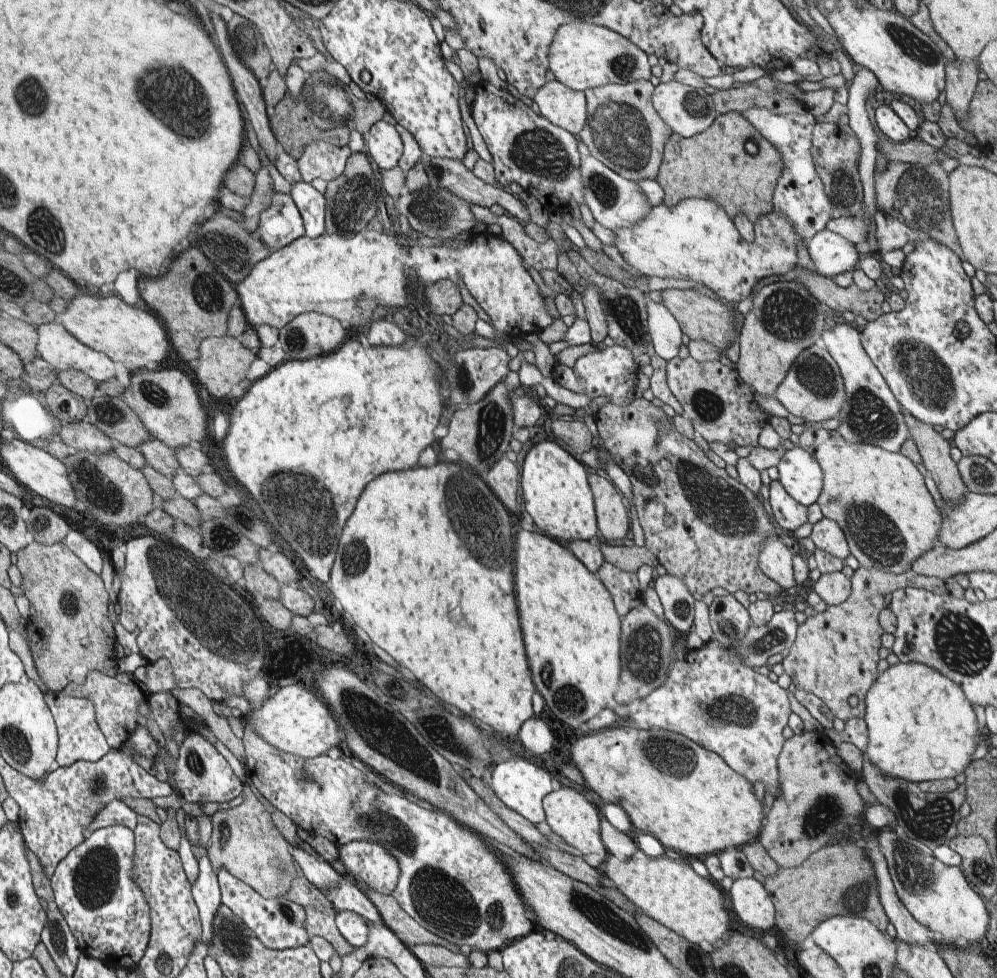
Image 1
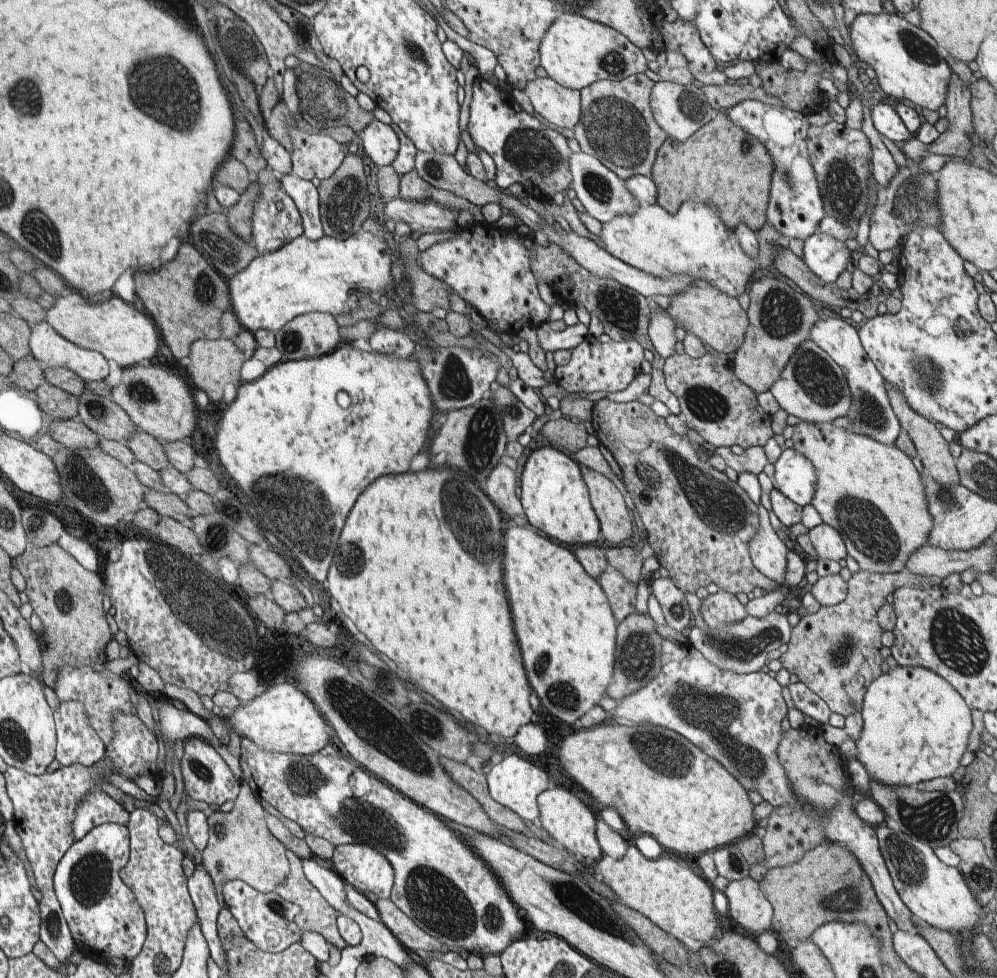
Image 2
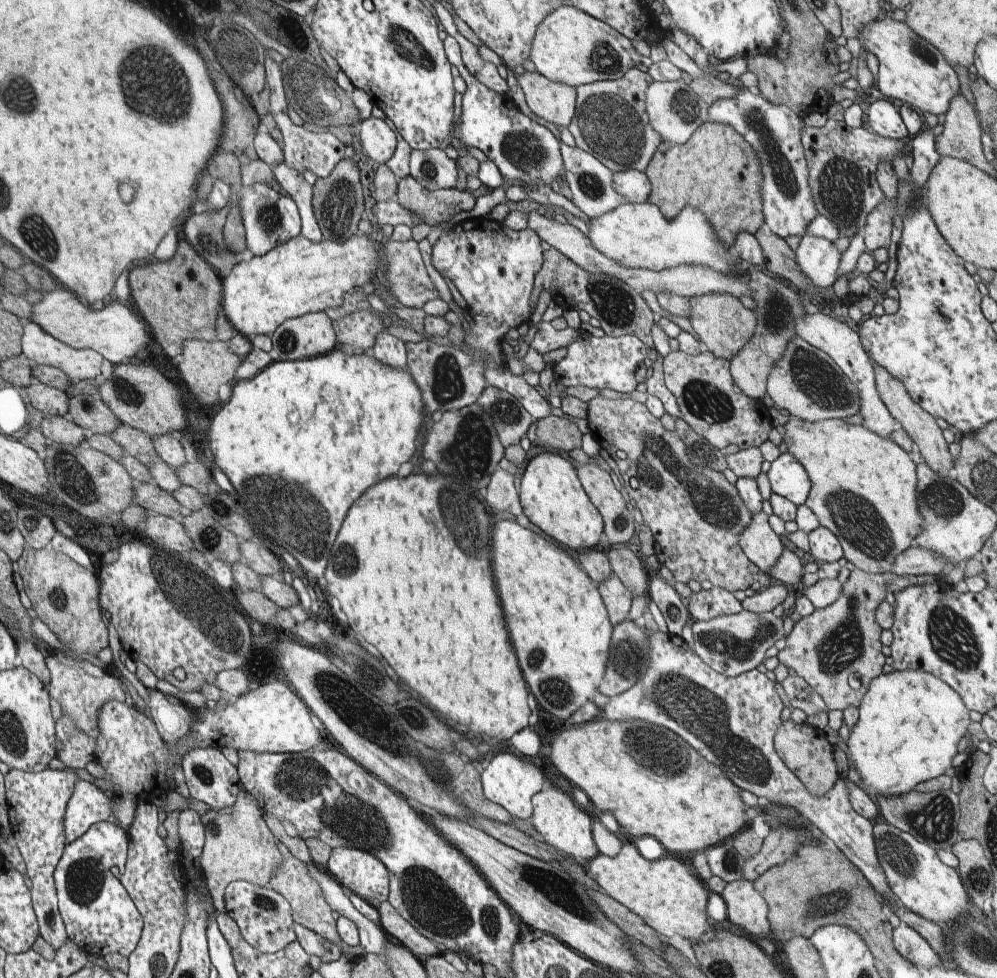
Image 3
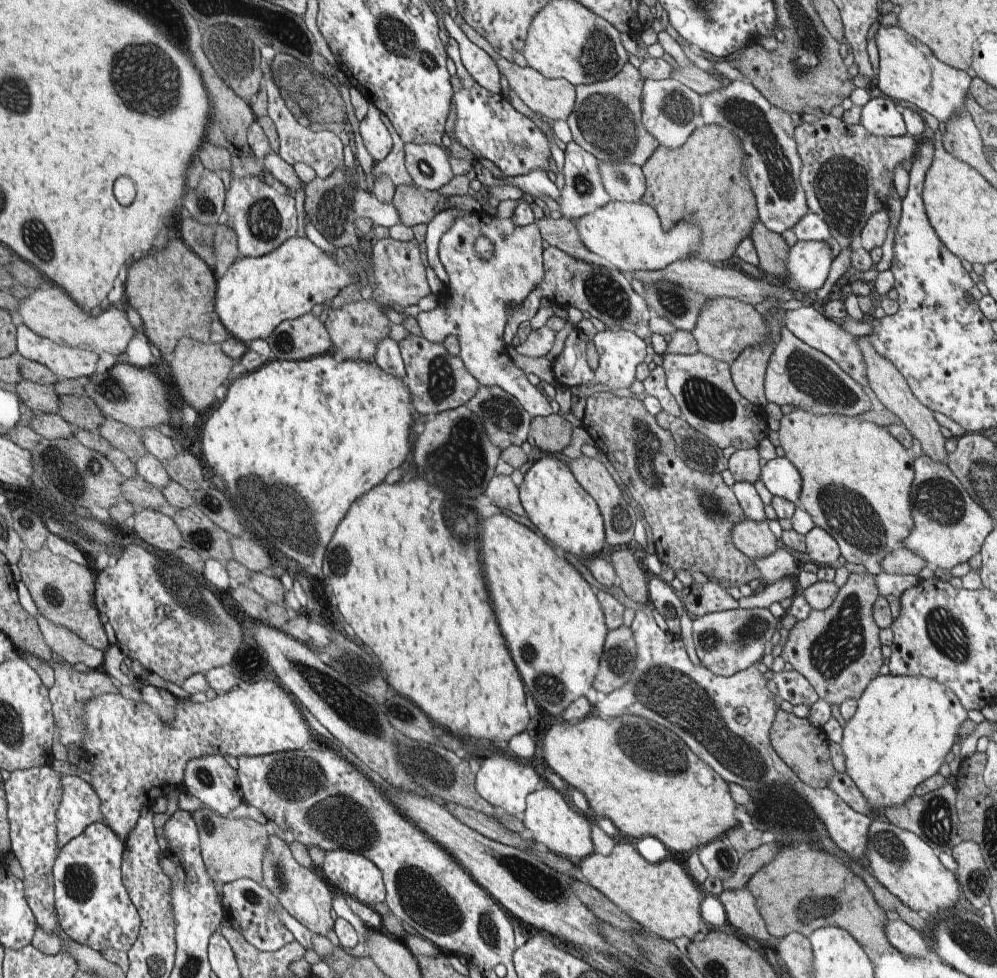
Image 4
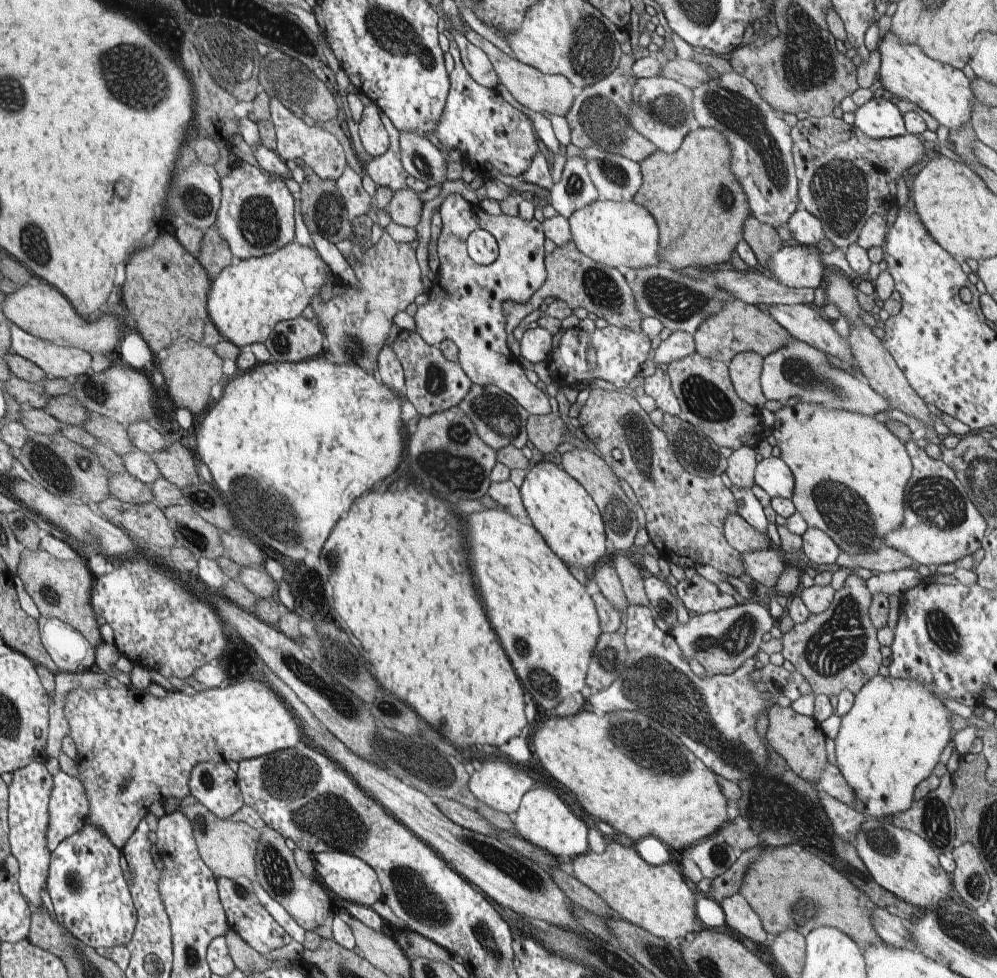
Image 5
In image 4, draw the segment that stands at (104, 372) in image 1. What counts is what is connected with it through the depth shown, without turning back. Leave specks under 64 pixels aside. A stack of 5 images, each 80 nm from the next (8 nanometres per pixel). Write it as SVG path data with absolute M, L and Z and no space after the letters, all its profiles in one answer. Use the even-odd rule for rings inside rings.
M20 324L16 326L16 350L23 358L46 366L59 379L84 378L96 373L98 354L52 342Z

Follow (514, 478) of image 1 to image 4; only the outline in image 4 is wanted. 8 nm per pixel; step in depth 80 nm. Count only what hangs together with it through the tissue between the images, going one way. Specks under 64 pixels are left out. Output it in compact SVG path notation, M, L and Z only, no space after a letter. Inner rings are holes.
M495 475L490 480L485 494L491 504L500 510L508 510L520 518L527 516L519 498L519 488L511 480L511 476Z

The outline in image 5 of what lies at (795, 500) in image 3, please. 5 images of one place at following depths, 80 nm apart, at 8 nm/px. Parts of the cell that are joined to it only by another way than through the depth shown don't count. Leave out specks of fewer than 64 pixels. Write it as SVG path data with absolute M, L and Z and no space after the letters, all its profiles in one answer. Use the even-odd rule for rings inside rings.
M770 457L762 460L756 466L754 481L772 499L775 497L792 499L795 479L790 468L781 458Z

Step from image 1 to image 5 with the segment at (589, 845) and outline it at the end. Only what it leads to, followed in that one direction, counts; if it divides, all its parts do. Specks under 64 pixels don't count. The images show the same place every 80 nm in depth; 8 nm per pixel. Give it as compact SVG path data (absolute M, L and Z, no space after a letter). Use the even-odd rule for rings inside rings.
M538 786L536 790L530 790L524 794L519 810L512 816L516 829L521 833L523 839L534 846L542 848L556 858L574 858L589 852L589 828L574 816L567 804L564 804L554 790Z

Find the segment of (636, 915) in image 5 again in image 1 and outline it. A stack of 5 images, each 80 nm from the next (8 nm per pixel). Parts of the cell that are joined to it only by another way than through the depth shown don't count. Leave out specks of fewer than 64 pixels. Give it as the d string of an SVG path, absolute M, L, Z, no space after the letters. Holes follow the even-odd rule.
M636 850L628 860L608 855L599 869L638 911L690 943L709 942L715 946L731 933L728 929L731 914L724 906L720 886L709 877L698 876L692 866L677 855L667 851L663 856L650 858L642 850Z

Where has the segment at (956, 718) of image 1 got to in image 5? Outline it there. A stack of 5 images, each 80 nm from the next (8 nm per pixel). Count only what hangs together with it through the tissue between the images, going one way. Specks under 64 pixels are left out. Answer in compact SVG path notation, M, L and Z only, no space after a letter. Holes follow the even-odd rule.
M877 675L869 682L866 682L864 687L855 695L855 702L853 703L850 712L842 717L839 734L834 740L836 743L837 768L840 770L847 785L851 787L851 790L855 793L856 797L855 804L850 806L859 814L871 819L889 819L896 814L910 809L914 800L914 790L918 787L918 784L921 784L925 779L928 779L932 775L932 771L936 768L936 765L940 763L940 755L944 748L951 745L954 731L951 729L950 719L953 715L969 719L972 714L973 710L967 706L964 706L949 697L939 697L934 691L931 692L926 685L922 685L920 682L911 679L898 679L890 676L885 678L884 676Z

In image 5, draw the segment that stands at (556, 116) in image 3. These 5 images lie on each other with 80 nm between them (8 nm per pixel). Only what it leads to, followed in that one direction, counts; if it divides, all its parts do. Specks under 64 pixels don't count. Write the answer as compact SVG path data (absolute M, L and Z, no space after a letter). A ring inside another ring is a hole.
M467 24L465 25L464 34L473 46L478 46L488 56L494 72L498 76L499 83L506 87L506 91L509 92L516 102L545 116L554 114L565 117L568 114L577 91L564 76L560 74L543 74L540 70L536 70L532 66L527 66L517 59L511 58L508 54L502 52L500 48L496 48L494 44L488 42L486 38L474 32Z

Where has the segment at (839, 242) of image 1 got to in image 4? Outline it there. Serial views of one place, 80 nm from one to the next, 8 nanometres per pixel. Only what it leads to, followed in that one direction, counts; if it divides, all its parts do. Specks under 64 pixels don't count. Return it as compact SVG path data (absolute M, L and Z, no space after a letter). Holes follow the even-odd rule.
M798 241L788 250L786 277L788 289L796 292L816 291L828 278L835 257L824 241Z

